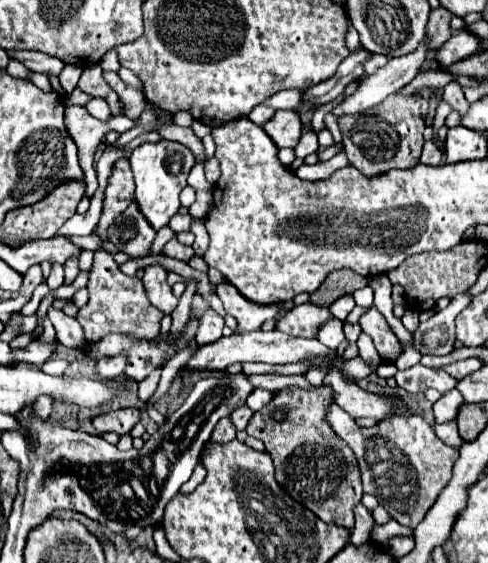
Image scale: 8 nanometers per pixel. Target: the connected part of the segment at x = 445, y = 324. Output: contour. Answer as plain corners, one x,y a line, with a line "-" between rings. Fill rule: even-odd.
463,293
457,295
449,301
449,305
441,311
437,311
431,319
427,319
425,323
419,325
419,329
415,331
415,347
421,353
431,353
431,355
447,355
451,353
455,347
455,317
471,303
471,295
-
429,333
437,333
437,345
429,345
425,341
425,335

